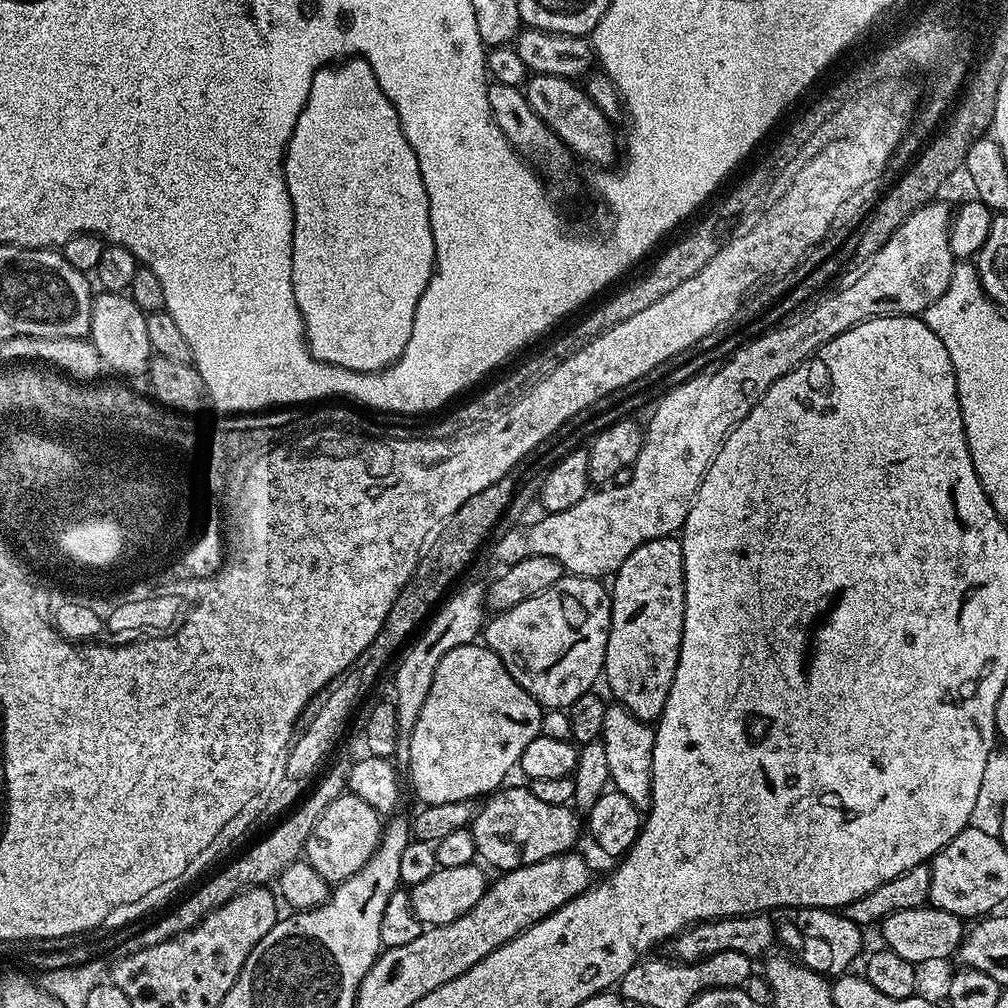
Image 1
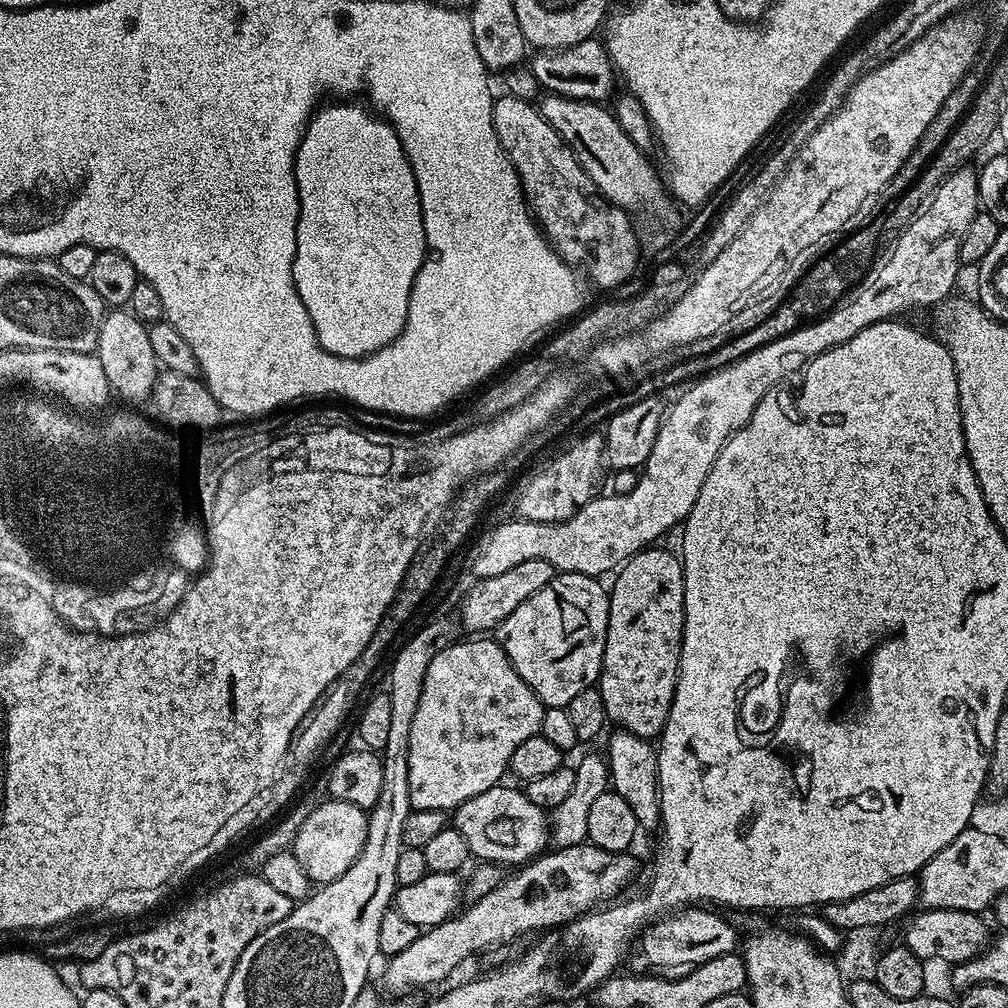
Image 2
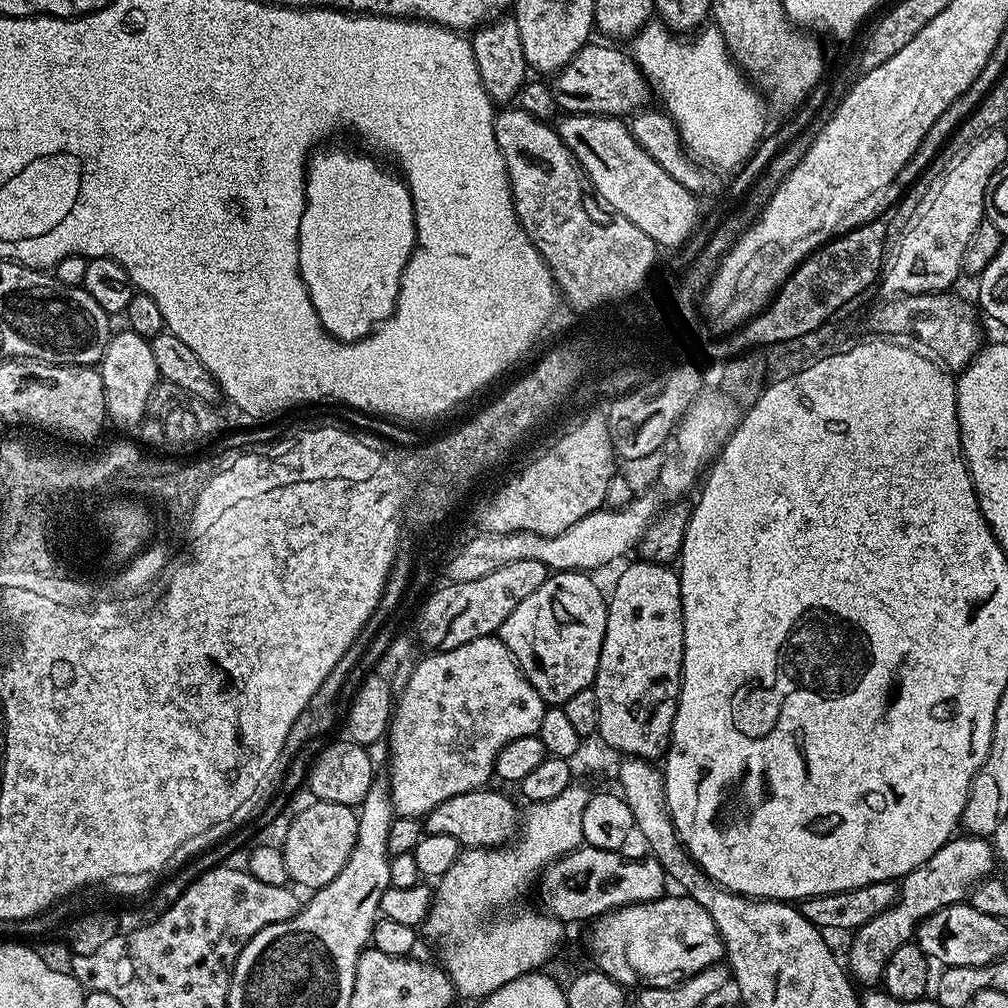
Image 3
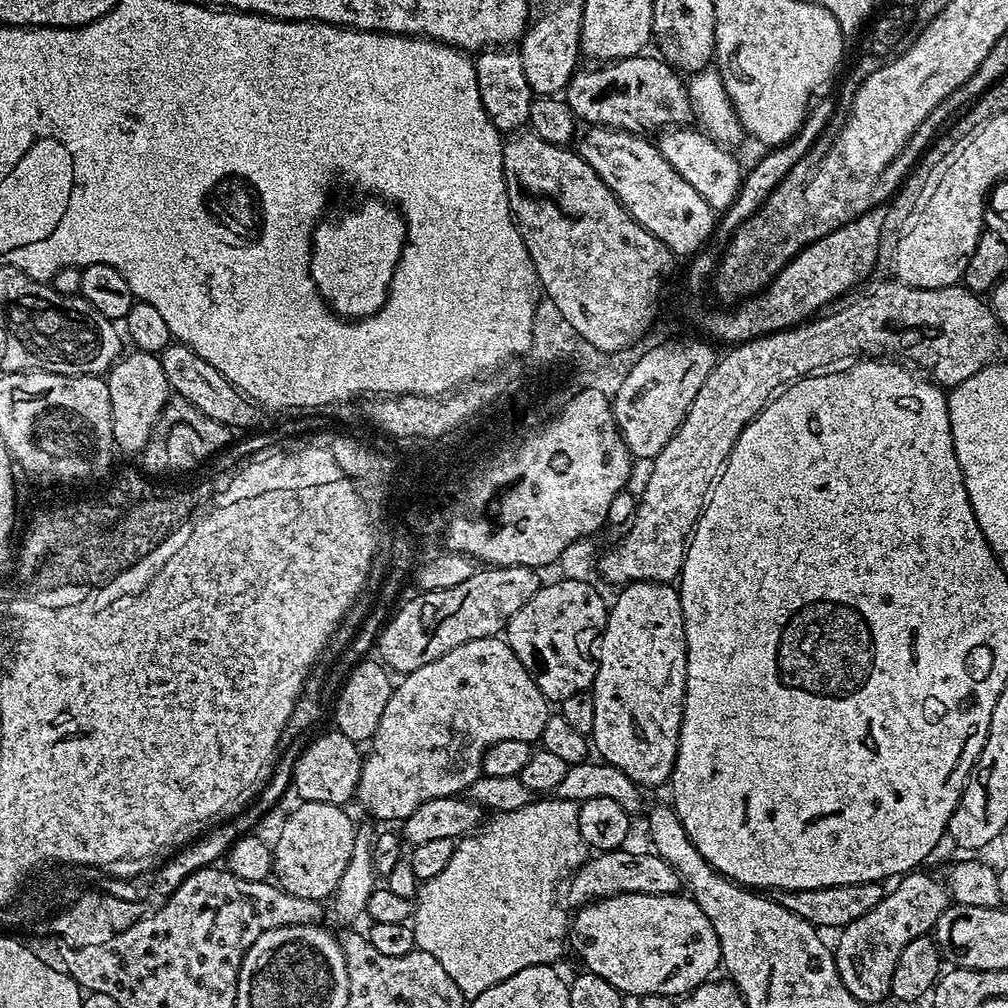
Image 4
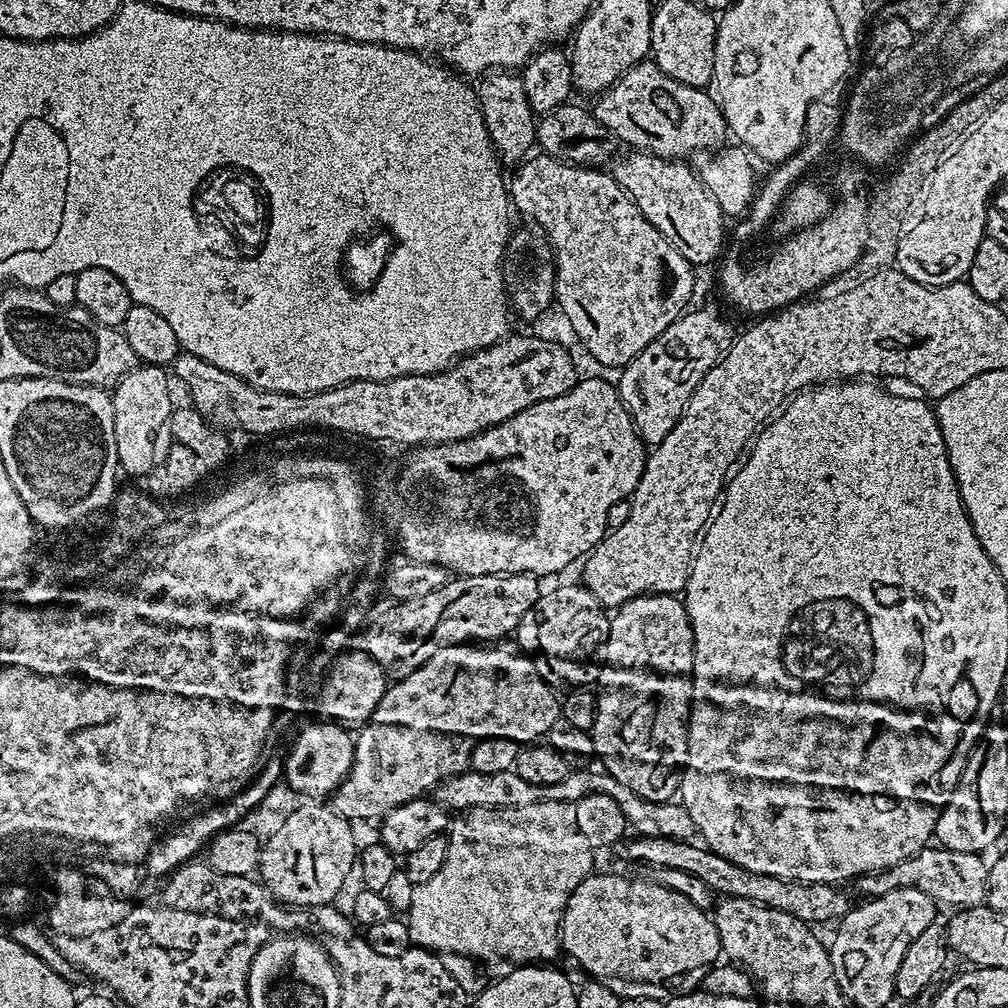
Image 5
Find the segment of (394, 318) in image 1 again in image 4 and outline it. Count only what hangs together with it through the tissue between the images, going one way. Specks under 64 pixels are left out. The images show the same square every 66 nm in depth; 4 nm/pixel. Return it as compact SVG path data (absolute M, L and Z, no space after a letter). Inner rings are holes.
M364 198L364 201L362 201L357 208L352 208L349 212L342 213L337 220L328 219L329 218L321 219L320 223L316 225L316 231L312 233L312 261L310 262L312 277L316 283L316 288L320 291L320 295L328 301L329 308L331 308L336 315L351 318L353 321L359 322L363 320L365 316L372 316L386 302L386 298L388 297L388 287L394 278L394 270L398 266L400 255L404 249L404 241L406 239L404 217L400 215L400 209L389 204L387 200Z

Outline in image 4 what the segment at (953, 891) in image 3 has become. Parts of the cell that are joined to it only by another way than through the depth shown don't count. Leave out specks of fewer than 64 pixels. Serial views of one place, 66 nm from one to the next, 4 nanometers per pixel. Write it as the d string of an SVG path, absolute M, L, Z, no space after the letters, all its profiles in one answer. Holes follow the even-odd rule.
M913 870L899 877L896 889L885 891L882 902L870 910L870 914L862 914L854 922L850 922L839 933L840 941L834 944L834 955L838 974L842 978L842 986L858 998L865 1006L872 1006L879 1000L888 1000L892 991L892 975L894 966L898 966L898 954L906 950L906 942L914 942L914 938L929 935L935 929L938 918L948 909L950 897L943 879L935 880L932 876L927 876L924 870Z

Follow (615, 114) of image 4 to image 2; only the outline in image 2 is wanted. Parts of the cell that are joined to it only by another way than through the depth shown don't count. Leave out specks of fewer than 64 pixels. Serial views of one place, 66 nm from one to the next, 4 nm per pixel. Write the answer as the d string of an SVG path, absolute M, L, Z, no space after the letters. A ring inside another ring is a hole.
M599 39L583 40L569 48L540 50L535 55L536 57L530 61L530 67L545 93L575 100L604 102L607 101L608 95L613 95L612 87L618 84L614 62L608 57L608 49Z

